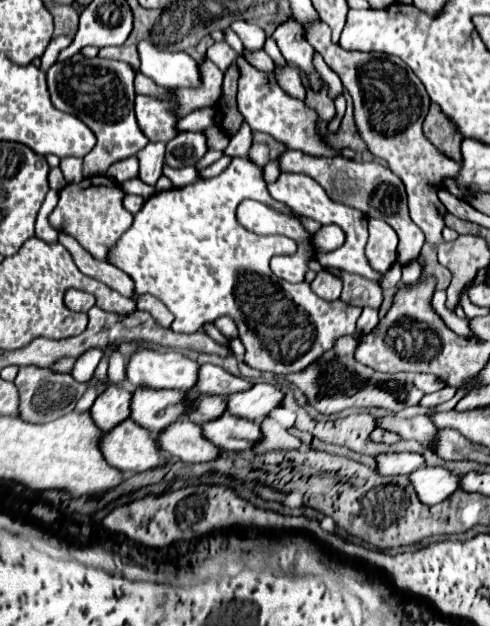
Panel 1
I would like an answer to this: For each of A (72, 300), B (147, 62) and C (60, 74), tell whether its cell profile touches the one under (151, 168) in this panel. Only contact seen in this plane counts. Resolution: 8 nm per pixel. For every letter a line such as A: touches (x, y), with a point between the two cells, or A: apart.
A: apart
B: apart
C: touches (142, 149)

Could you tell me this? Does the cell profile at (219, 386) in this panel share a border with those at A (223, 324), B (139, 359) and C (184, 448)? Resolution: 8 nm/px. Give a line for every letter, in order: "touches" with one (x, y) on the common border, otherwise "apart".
A: apart
B: touches (198, 378)
C: apart

